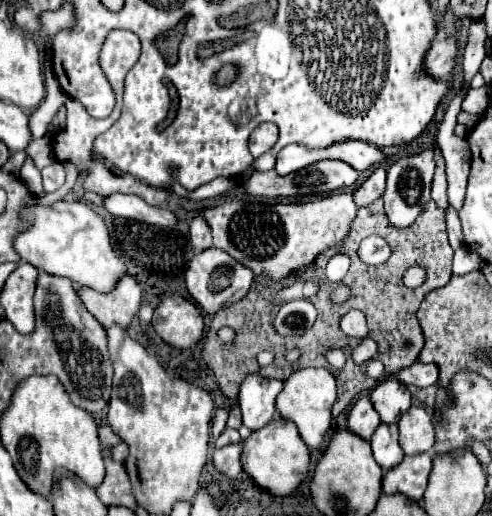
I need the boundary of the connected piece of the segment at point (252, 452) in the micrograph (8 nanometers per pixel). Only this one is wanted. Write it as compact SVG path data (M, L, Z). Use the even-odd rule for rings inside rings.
M275 415L275 419L267 423L267 427L253 431L247 439L241 441L241 445L243 445L243 455L241 455L243 471L261 489L273 495L289 495L299 487L299 483L305 479L309 471L309 449L299 437L295 423L283 419L281 415Z

